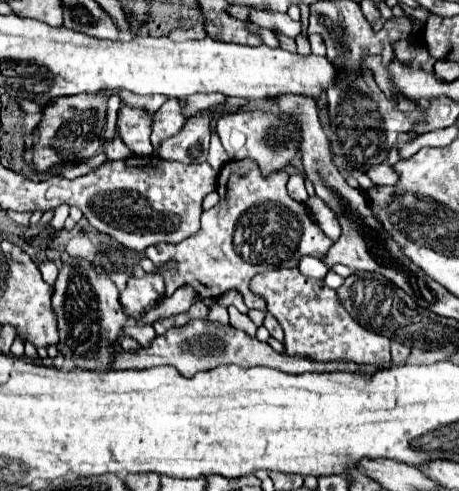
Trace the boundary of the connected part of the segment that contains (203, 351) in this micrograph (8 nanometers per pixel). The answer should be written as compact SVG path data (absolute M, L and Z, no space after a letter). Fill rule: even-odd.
M190 320L182 328L170 328L166 334L156 336L150 348L142 348L138 352L116 352L114 356L114 370L144 370L144 368L154 368L154 366L174 366L180 374L184 376L194 376L196 372L202 370L212 370L222 364L236 364L240 368L252 368L252 366L268 366L276 368L288 374L304 374L304 372L336 372L336 370L346 370L346 372L364 372L364 374L374 374L380 368L386 368L388 364L378 364L378 366L360 366L354 362L314 362L308 358L300 356L288 356L288 354L278 354L272 350L270 344L260 342L258 338L250 338L242 330L236 330L232 326L224 326L218 322L202 322L202 320Z

